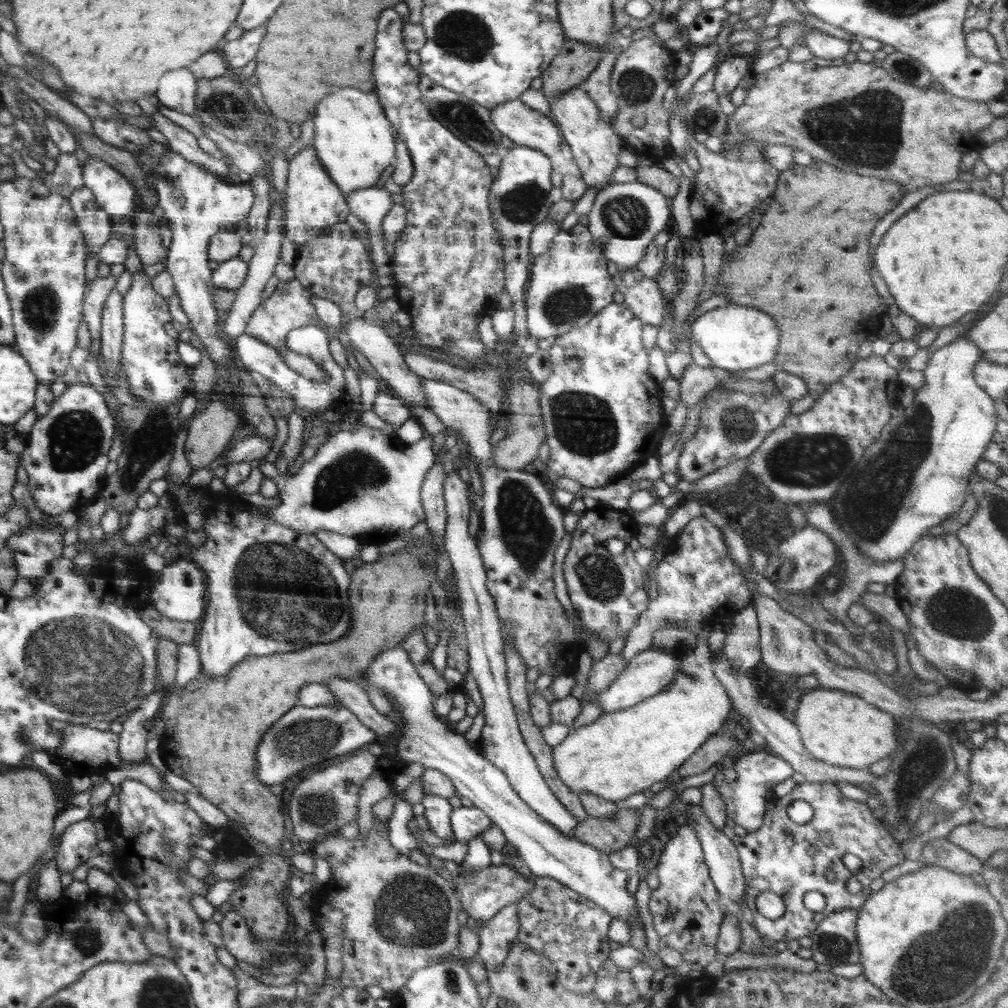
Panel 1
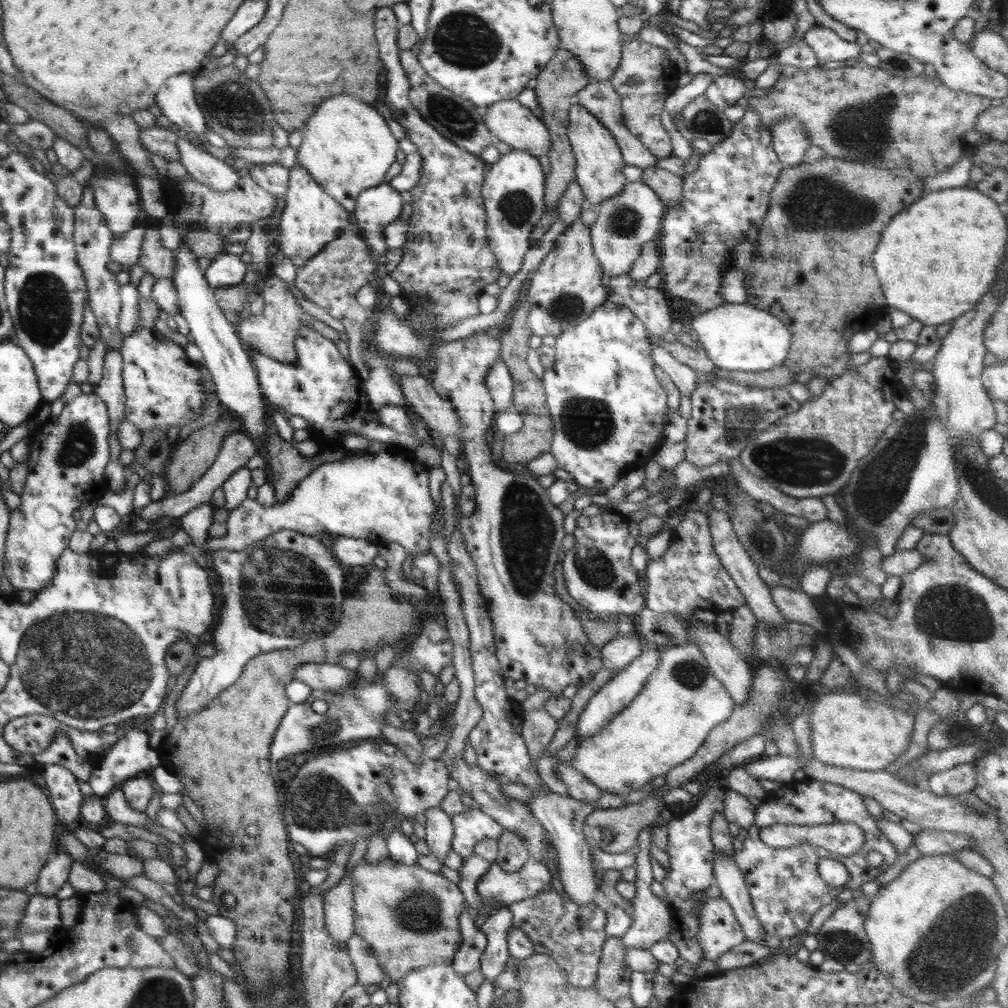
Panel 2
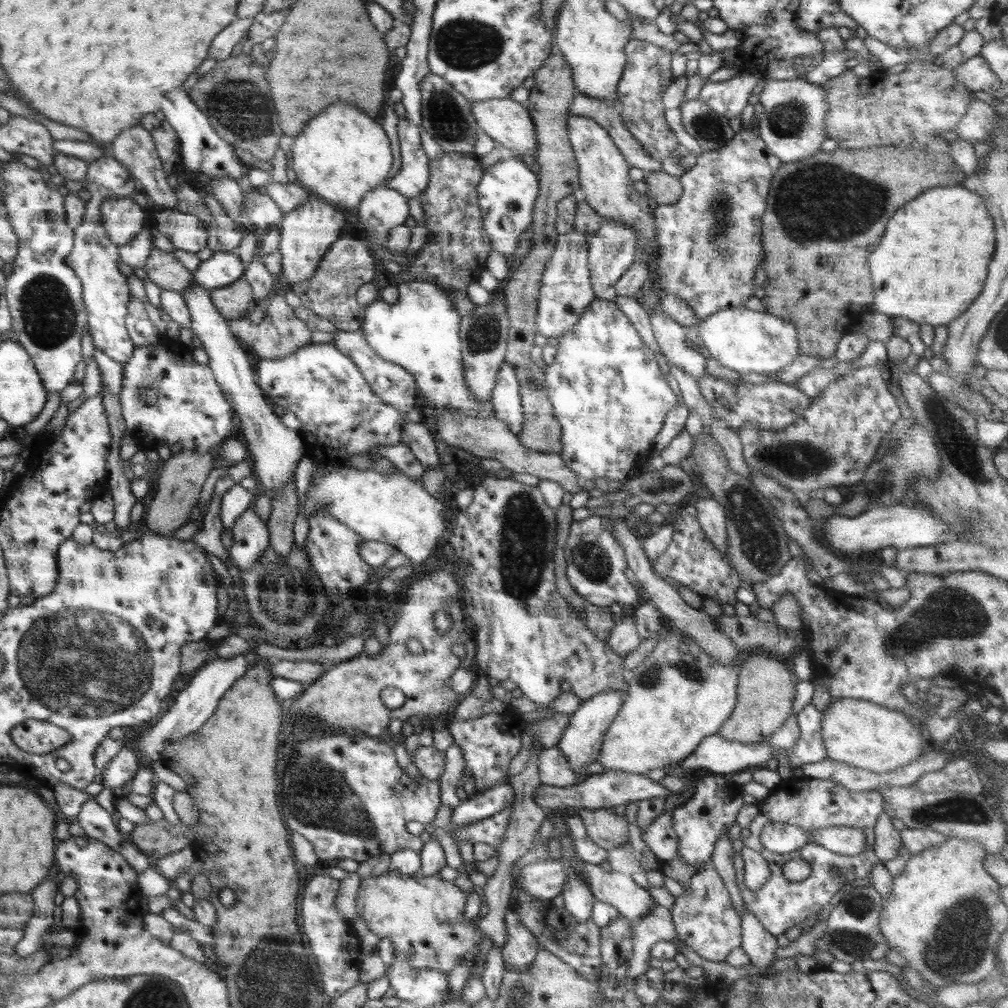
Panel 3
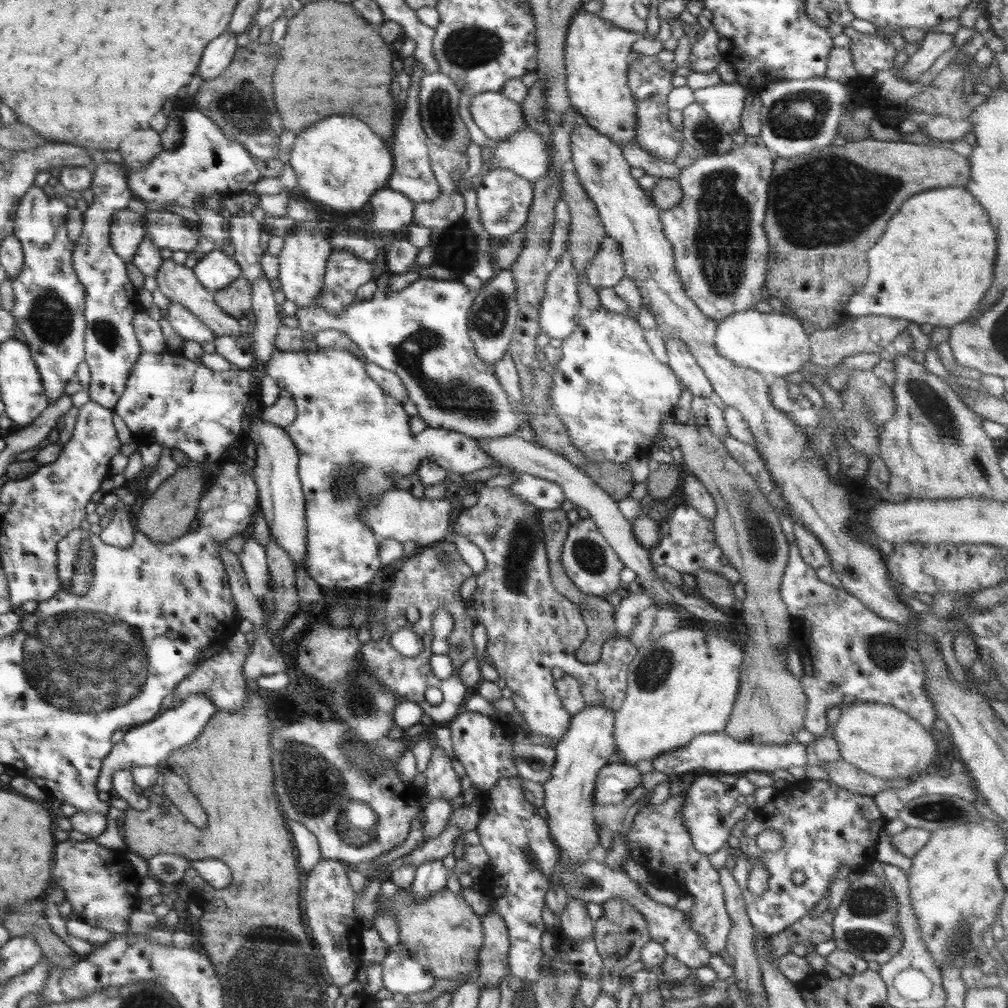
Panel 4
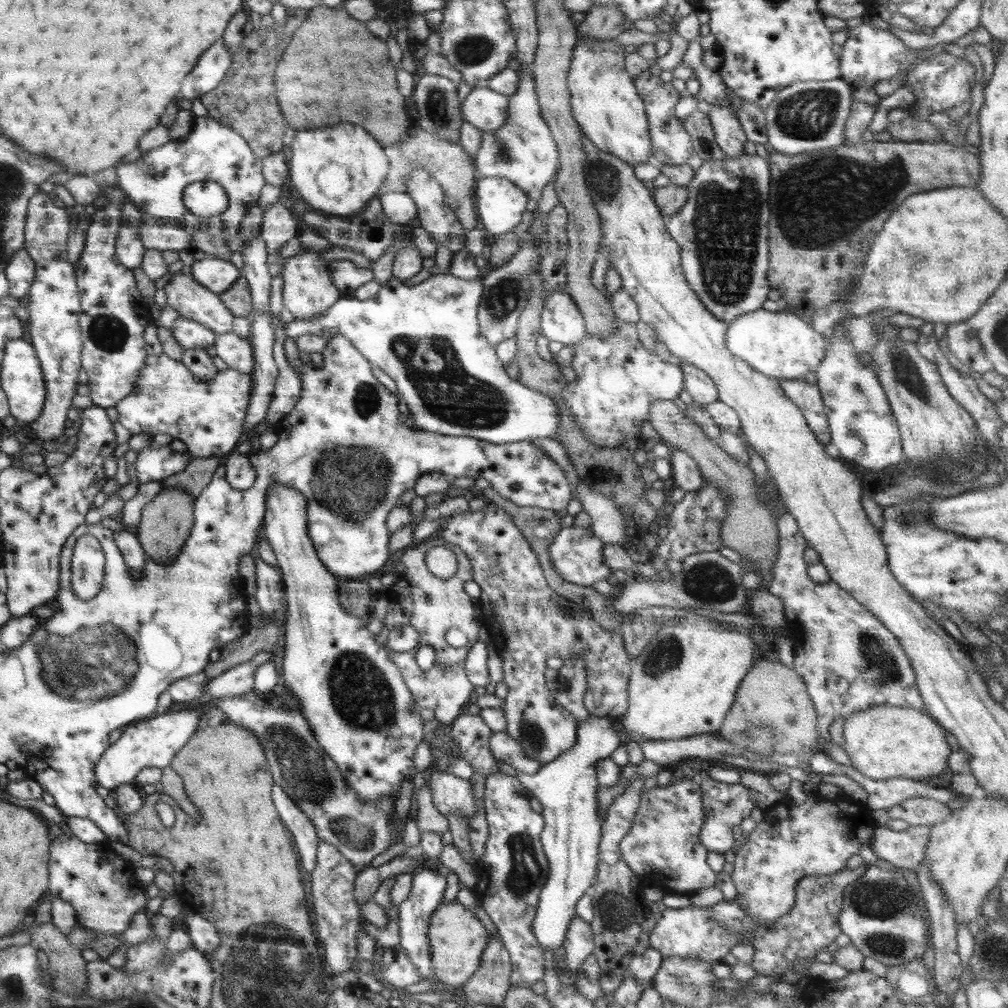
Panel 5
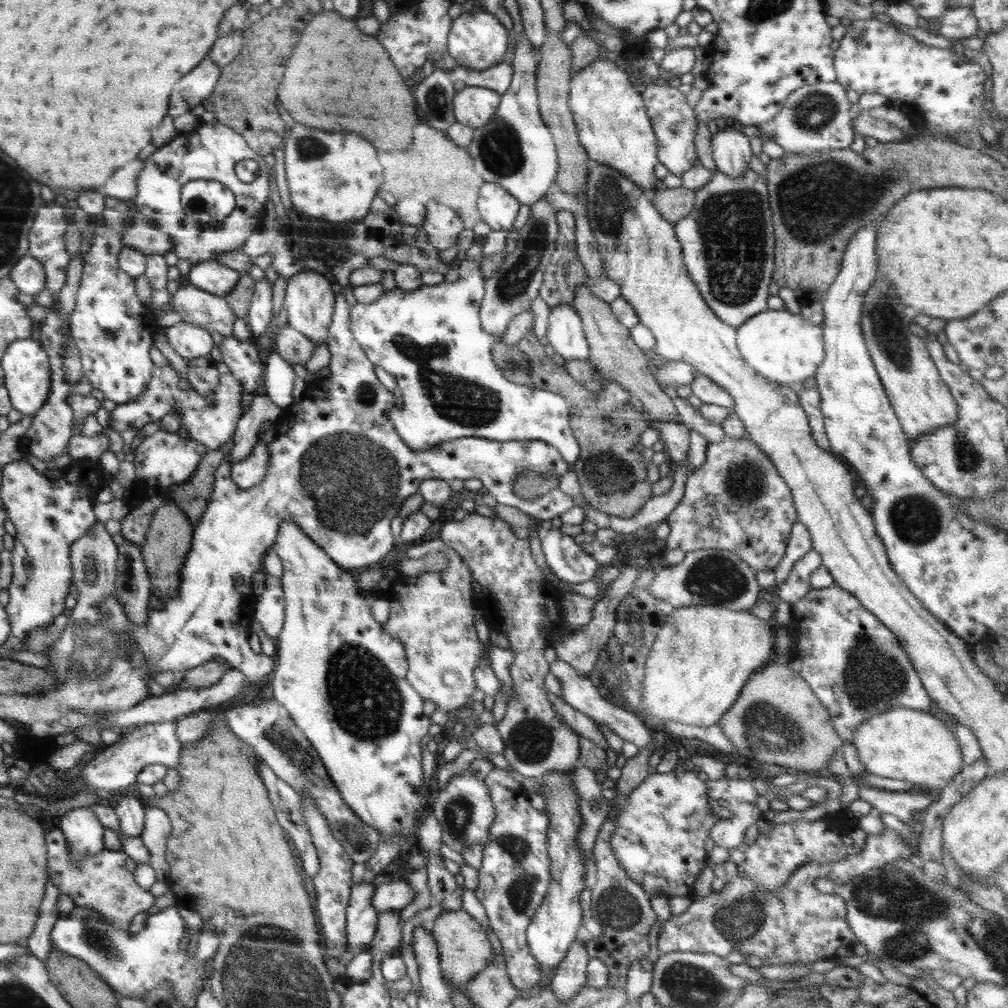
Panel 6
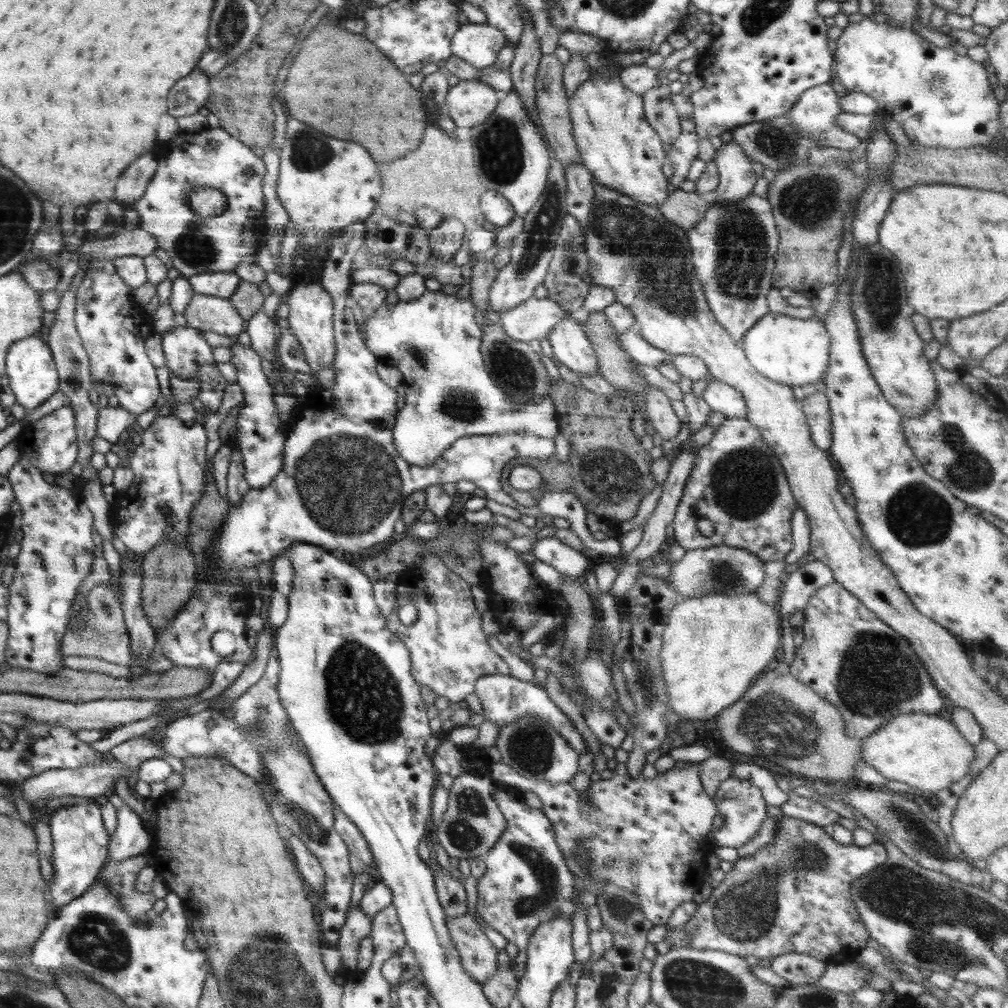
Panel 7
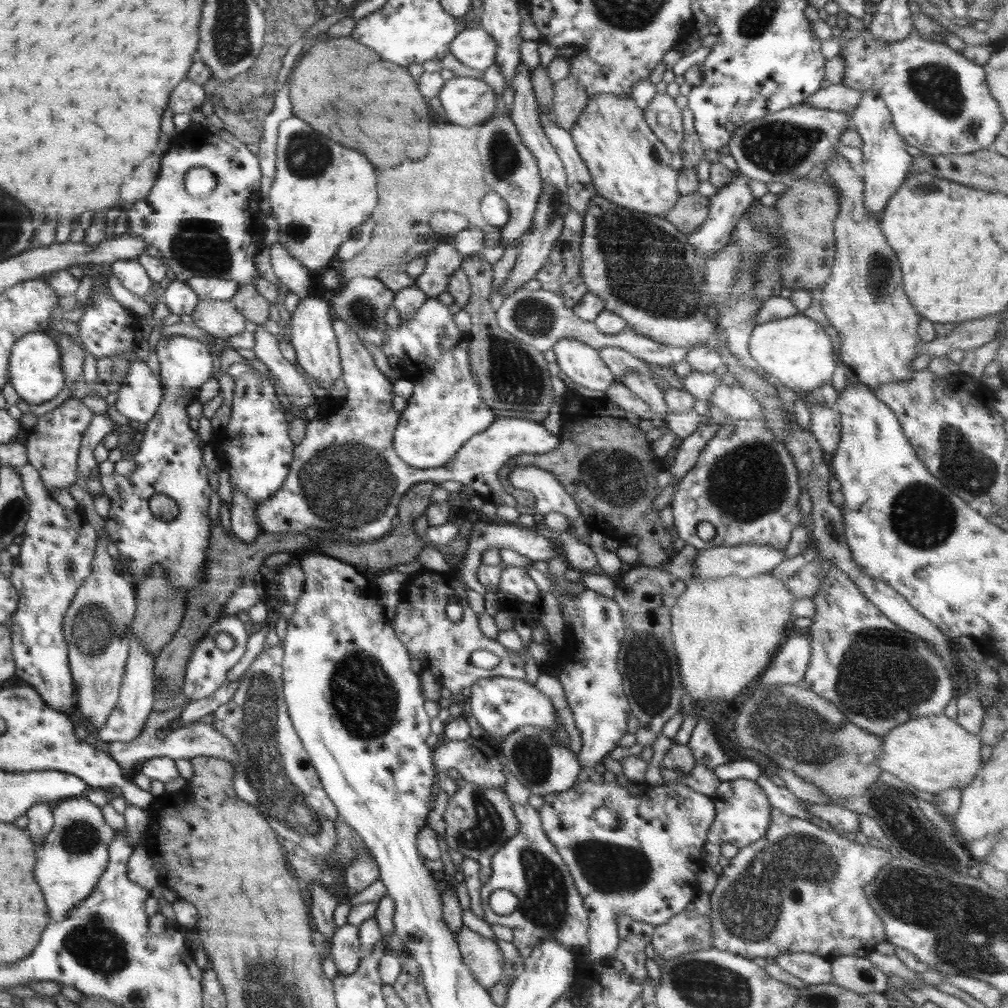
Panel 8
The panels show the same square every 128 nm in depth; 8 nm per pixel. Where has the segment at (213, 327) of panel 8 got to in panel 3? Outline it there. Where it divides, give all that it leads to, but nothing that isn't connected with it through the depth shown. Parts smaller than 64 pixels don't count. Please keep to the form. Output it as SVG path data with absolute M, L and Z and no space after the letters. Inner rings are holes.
M152 244L152 251L142 267L147 274L147 279L156 284L160 289L185 292L192 285L193 274L174 257L174 254L162 252ZM277 286L269 297L265 317L259 324L251 323L248 318L227 319L229 329L234 337L242 340L251 347L262 359L280 358L288 356L311 343L311 331L306 323L294 315L292 307L285 302L284 286Z

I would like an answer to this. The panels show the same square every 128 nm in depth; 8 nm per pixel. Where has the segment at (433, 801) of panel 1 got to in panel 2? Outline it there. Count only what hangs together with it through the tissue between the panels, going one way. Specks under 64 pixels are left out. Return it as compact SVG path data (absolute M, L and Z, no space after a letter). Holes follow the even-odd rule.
M439 806L428 808L424 816L426 816L426 838L424 841L431 852L429 856L442 863L451 850L454 836L452 820Z

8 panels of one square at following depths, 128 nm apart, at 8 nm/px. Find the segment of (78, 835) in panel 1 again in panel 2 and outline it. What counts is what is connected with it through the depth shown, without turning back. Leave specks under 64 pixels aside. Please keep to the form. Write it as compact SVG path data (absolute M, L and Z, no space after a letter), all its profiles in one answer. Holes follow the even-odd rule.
M60 849L58 856L54 856L50 860L50 864L46 864L46 868L42 868L42 876L38 876L35 894L46 898L56 897L58 890L69 878L69 872L74 862L75 860L66 849Z

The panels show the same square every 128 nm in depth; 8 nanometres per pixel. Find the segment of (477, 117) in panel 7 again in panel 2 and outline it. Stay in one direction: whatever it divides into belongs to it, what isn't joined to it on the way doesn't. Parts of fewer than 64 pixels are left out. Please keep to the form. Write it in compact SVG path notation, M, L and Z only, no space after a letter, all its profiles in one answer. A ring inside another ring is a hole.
M516 99L501 100L481 110L484 124L491 134L512 149L529 152L537 158L550 150L548 127L538 114Z

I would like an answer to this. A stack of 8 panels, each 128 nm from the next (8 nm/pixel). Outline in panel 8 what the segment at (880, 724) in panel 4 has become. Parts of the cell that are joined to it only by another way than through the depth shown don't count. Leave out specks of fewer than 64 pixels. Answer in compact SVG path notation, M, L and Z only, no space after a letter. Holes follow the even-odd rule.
M949 711L919 717L890 730L883 736L882 755L876 764L914 788L936 795L949 788L964 790L981 769L980 751L979 738L962 728Z

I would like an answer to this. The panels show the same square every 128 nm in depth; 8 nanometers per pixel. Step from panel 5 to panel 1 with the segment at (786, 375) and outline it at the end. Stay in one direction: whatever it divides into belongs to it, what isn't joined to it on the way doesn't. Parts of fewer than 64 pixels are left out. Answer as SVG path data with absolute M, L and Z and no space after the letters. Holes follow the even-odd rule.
M730 302L696 317L691 330L691 340L699 345L711 364L731 372L772 363L781 336L772 315Z

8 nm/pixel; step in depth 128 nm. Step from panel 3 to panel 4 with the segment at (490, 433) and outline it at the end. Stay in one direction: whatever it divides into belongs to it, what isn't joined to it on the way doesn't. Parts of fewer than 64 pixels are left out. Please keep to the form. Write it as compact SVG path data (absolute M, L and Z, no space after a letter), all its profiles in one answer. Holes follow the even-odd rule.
M518 435L499 436L498 438L473 438L478 444L494 458L497 458L503 465L509 466L515 471L524 471L534 476L556 482L567 500L580 508L585 508L590 518L597 524L598 530L606 539L606 542L612 547L612 550L620 557L624 565L630 567L637 575L637 584L648 591L654 598L654 603L658 606L682 608L673 602L671 594L658 582L654 581L654 567L651 561L649 549L646 549L637 540L633 533L632 521L626 519L618 509L618 502L615 501L601 487L598 487L592 478L589 478L584 471L568 462L561 454L552 452L542 445L522 440Z

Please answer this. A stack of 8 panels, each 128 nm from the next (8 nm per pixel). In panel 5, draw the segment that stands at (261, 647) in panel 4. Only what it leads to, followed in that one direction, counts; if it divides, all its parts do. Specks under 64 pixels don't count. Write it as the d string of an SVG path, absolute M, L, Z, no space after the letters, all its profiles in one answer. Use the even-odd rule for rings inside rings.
M272 649L257 652L250 660L234 666L210 680L206 695L210 699L222 699L243 695L253 689L255 668L266 661L272 661Z

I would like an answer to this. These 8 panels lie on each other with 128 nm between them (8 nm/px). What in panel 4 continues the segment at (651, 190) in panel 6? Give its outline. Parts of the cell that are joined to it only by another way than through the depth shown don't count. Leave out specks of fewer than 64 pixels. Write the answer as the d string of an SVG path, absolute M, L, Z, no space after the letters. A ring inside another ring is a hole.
M580 8L574 14L565 40L565 67L567 91L571 106L577 110L580 122L606 134L621 149L627 142L637 141L634 97L628 86L629 54L632 44L642 40L644 33L630 32L607 22L598 14L586 13Z

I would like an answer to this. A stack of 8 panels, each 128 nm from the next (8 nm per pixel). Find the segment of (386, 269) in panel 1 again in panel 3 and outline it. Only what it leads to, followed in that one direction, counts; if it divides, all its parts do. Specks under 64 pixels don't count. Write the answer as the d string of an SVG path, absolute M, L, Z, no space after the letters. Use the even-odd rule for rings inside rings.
M384 184L367 192L358 205L358 218L366 230L368 246L385 245L390 231L408 219L408 199Z

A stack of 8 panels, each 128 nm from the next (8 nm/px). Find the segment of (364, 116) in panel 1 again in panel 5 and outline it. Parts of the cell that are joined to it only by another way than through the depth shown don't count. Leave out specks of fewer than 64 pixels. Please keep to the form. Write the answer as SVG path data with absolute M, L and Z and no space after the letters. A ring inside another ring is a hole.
M338 124L334 128L306 128L296 130L291 146L288 147L289 177L292 186L304 201L316 212L326 216L350 216L358 213L374 199L389 171L389 160L382 152L382 146L362 128L354 124ZM330 166L331 178L338 170L344 170L346 184L342 188L334 185L334 194L324 194L318 184L322 168Z

